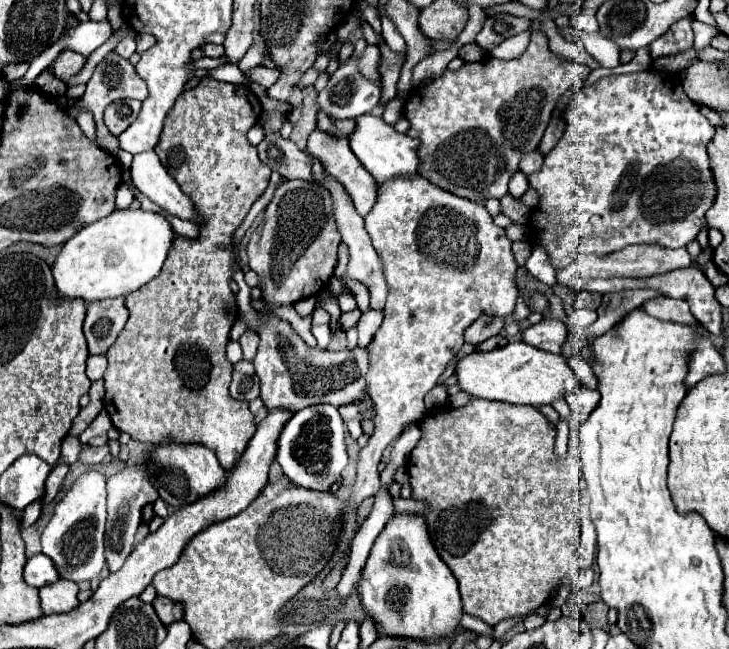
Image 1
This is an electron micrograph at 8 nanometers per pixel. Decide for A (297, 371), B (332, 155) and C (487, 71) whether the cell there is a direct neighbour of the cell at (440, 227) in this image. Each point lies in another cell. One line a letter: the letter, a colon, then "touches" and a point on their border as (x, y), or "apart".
A: touches (367, 370)
B: touches (374, 200)
C: touches (447, 190)

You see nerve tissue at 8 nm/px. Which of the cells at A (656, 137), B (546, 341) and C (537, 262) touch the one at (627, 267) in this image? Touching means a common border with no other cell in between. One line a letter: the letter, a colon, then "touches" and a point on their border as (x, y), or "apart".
A: touches (620, 249)
B: apart
C: touches (555, 277)

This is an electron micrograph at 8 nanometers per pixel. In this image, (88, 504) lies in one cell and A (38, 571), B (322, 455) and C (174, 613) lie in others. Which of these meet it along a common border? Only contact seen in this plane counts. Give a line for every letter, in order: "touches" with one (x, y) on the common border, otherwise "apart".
A: touches (52, 564)
B: apart
C: apart

